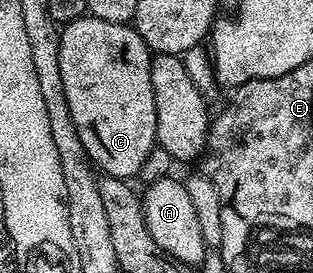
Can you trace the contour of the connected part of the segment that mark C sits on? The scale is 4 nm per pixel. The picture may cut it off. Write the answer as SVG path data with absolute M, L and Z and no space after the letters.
M85 16L63 23L58 48L58 63L61 68L62 87L65 88L66 104L77 128L82 147L89 158L109 178L132 180L156 145L156 108L154 106L154 84L151 83L150 68L154 57L148 45L138 36L135 25L127 22L111 22L101 18Z

